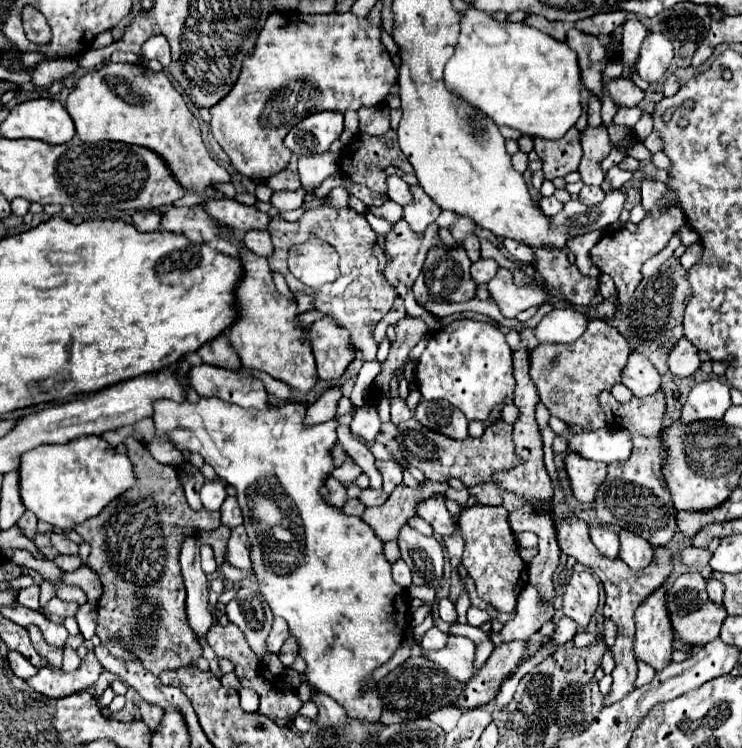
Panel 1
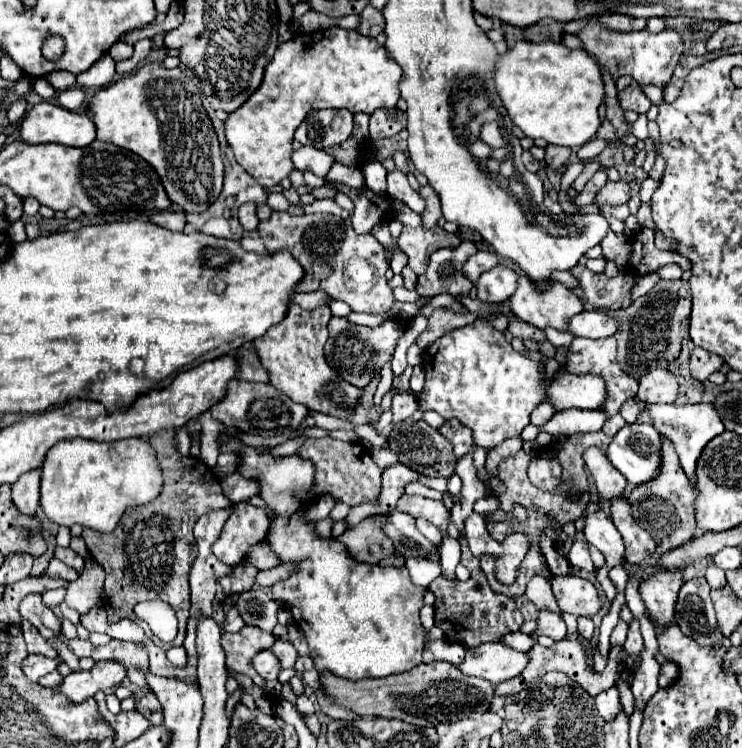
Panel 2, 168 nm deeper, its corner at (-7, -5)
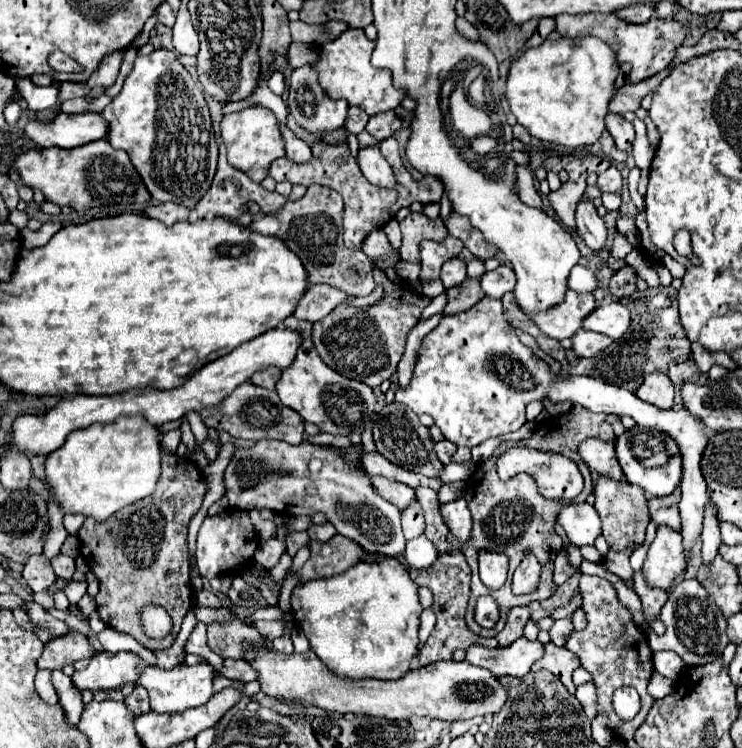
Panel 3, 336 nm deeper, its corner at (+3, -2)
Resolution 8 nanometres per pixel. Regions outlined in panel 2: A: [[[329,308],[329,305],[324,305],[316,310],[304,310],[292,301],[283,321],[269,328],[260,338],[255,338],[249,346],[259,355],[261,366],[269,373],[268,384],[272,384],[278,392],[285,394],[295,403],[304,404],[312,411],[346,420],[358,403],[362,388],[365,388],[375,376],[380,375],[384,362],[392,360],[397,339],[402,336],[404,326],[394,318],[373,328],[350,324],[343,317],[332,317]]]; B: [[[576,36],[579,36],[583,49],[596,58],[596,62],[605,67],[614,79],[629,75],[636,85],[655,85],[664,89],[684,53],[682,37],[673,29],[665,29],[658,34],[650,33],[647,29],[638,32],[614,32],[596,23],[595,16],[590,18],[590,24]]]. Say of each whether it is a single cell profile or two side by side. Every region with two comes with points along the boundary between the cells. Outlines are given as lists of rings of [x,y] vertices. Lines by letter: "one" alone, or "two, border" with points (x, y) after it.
A: two, border (331, 316), (328, 323), (327, 338), (323, 347), (326, 363), (344, 380), (361, 389)
B: one

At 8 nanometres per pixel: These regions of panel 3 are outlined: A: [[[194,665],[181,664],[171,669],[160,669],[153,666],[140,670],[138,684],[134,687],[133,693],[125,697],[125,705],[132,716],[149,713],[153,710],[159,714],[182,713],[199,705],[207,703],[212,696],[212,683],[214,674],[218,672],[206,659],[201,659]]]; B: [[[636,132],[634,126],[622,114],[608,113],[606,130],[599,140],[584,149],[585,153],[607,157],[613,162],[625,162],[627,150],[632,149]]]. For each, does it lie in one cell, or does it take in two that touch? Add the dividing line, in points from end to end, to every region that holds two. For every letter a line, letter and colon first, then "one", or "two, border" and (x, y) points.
A: two, border (138, 684), (147, 692), (149, 706), (152, 709)
B: two, border (606, 129), (611, 135), (614, 144), (626, 152)

